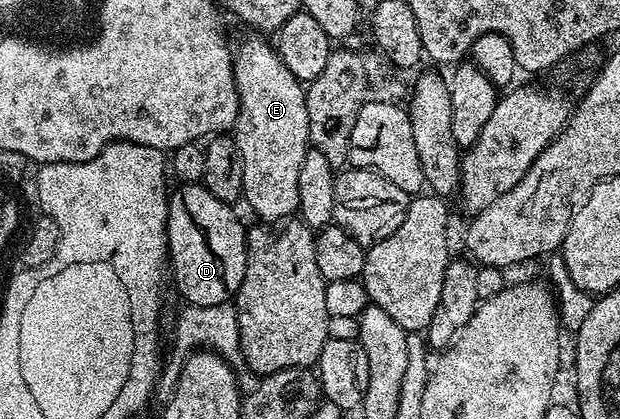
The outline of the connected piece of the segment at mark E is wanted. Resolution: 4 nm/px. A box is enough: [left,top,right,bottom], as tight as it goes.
[231,36,311,220]

